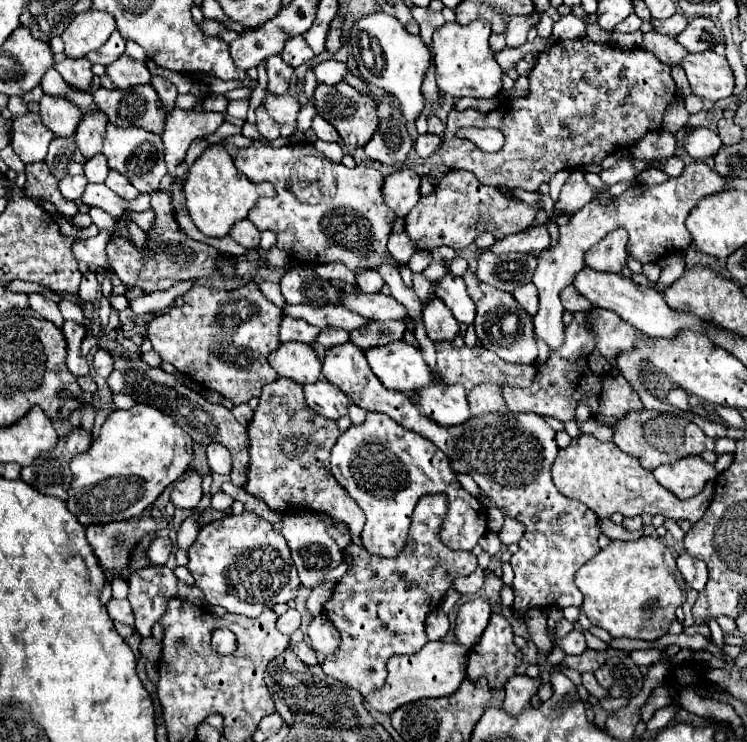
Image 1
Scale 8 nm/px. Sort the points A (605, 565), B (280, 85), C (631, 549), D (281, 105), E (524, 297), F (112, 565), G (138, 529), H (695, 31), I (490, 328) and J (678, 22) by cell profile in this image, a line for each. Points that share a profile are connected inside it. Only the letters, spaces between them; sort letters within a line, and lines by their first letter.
A C
B
D
E
F G
H
I
J

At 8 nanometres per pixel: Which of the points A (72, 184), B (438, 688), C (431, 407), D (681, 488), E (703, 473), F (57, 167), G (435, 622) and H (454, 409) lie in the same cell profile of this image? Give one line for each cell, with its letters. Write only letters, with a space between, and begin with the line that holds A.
A
B
C H
D E
F
G

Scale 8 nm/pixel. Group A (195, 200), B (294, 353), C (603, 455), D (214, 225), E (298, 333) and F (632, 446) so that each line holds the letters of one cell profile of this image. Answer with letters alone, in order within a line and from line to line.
A D
B
C
E
F

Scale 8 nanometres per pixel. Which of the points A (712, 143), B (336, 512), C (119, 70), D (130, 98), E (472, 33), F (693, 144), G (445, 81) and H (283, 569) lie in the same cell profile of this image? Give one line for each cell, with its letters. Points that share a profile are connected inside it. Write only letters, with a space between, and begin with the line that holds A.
A F
B
C
D
E G
H

